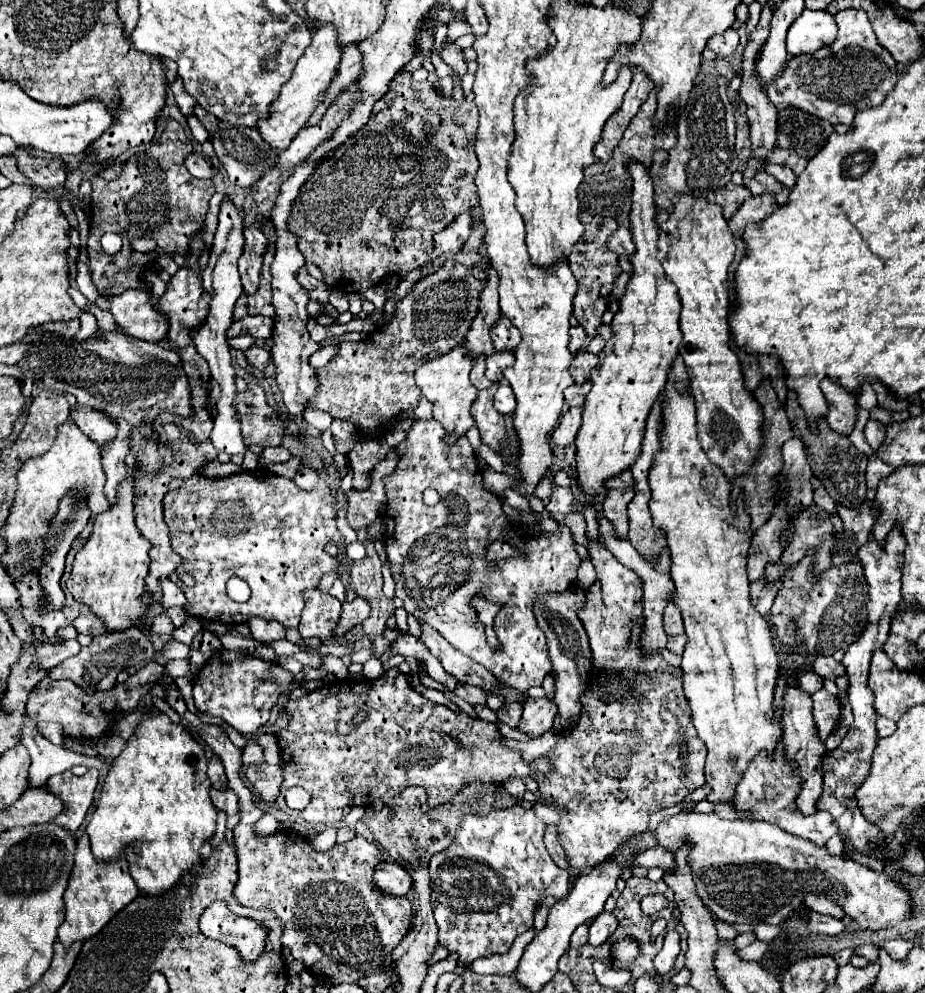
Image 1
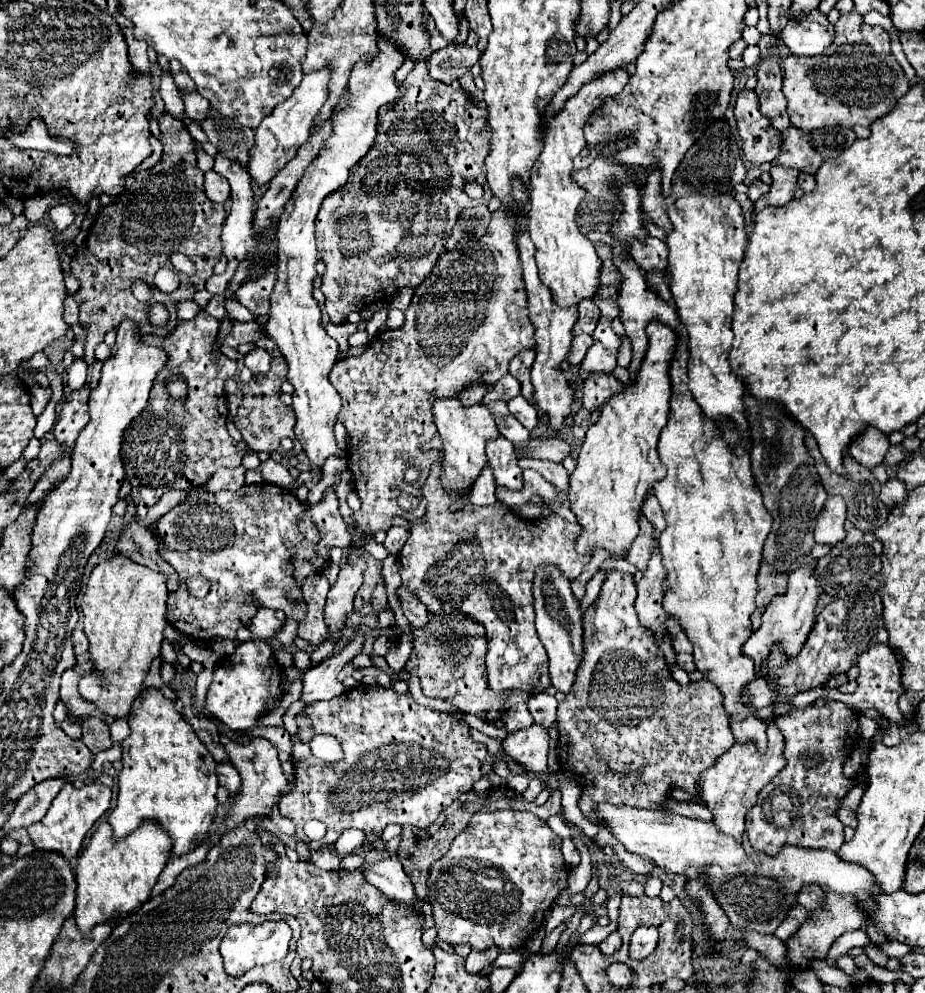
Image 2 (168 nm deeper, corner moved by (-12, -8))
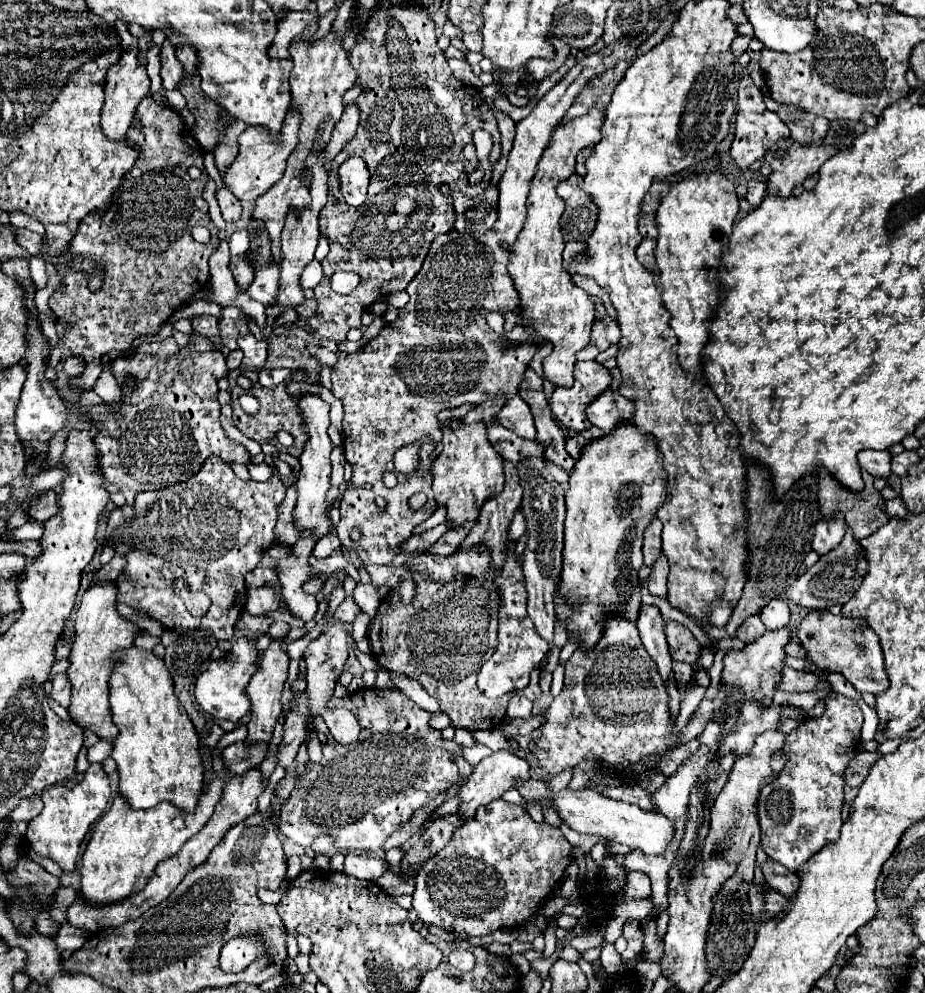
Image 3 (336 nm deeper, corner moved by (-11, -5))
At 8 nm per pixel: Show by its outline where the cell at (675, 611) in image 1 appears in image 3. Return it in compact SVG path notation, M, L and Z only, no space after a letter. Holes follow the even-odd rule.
M667 623L665 625L665 635L667 635L667 641L669 641L669 653L673 657L673 661L685 661L685 663L695 663L697 657L689 657L691 653L691 645L693 645L693 637L691 637L691 631L679 623Z

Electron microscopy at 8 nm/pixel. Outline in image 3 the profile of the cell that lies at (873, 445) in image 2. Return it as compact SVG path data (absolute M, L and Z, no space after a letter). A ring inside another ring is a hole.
M863 449L859 455L859 465L867 469L873 477L889 477L891 473L891 453L887 449L875 451L875 449Z

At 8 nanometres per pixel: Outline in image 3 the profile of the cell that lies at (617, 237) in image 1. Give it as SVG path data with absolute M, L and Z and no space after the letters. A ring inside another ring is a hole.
M643 239L641 245L636 249L636 256L643 263L645 269L654 273L657 271L657 267L655 267L655 239Z

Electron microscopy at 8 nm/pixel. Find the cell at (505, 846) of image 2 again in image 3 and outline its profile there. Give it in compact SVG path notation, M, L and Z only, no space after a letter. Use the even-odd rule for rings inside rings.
M497 799L497 801L491 801L489 805L485 807L479 807L479 811L475 813L475 819L467 819L467 823L463 823L455 833L453 833L453 839L449 841L449 845L439 851L433 859L427 859L425 865L421 867L421 871L417 873L415 877L415 893L413 893L413 909L417 911L417 917L419 921L429 927L437 927L441 931L453 931L457 935L469 935L469 937L483 937L483 935L489 935L497 929L521 929L529 917L537 915L539 913L539 907L559 889L559 881L565 873L565 867L567 863L571 863L571 853L573 853L573 847L571 843L561 835L561 831L555 827L555 825L549 825L547 821L533 821L527 813L527 809L523 805L513 805L513 803L507 803L503 799Z

